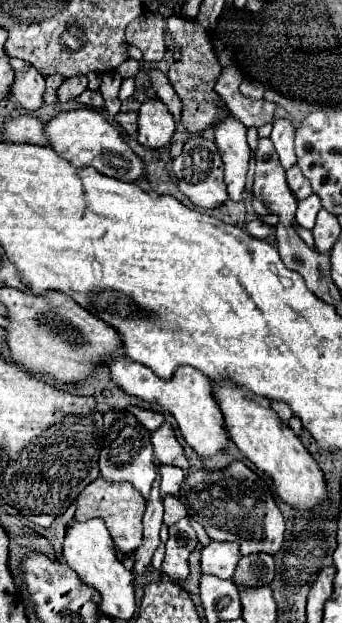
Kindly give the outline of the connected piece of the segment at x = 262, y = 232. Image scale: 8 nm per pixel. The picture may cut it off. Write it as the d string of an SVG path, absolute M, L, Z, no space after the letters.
M251 220L251 222L247 222L245 230L247 230L247 234L251 234L251 236L255 236L255 238L263 238L263 240L267 240L269 234L271 234L271 228L269 228L267 224L263 224L261 220Z

